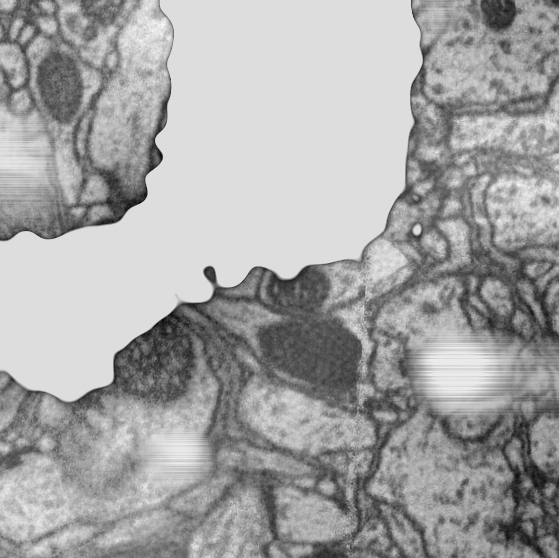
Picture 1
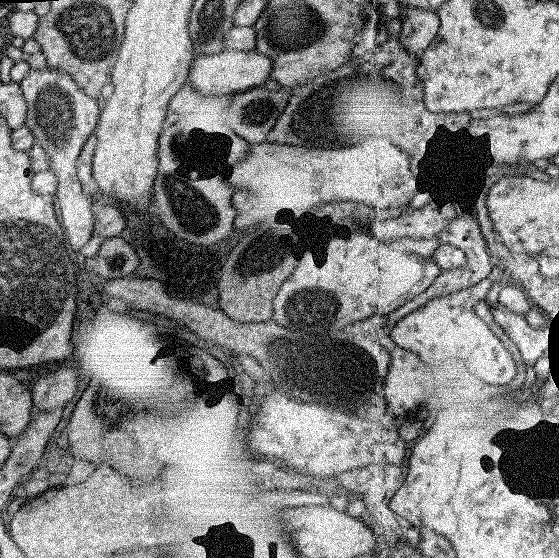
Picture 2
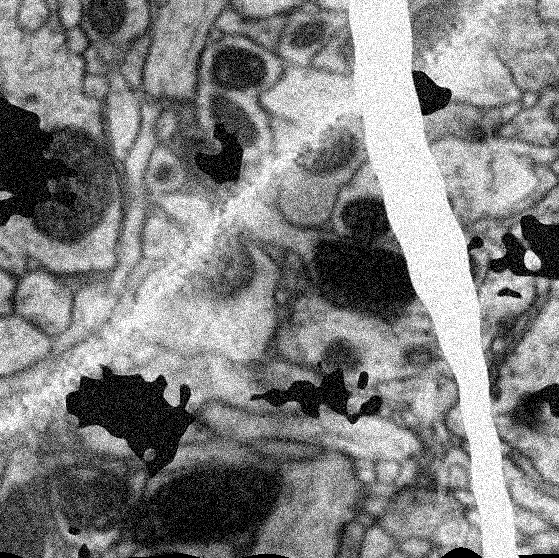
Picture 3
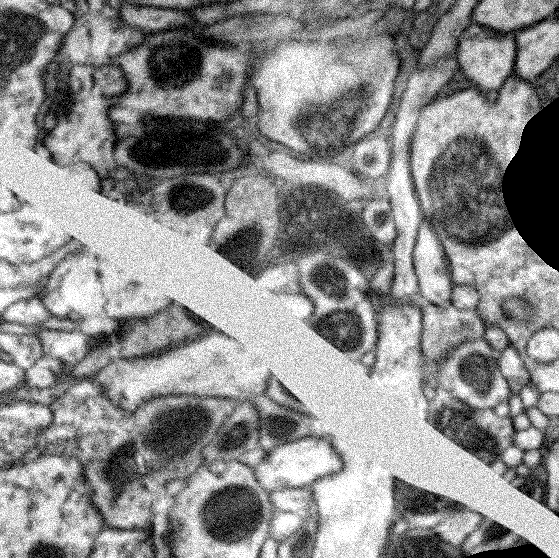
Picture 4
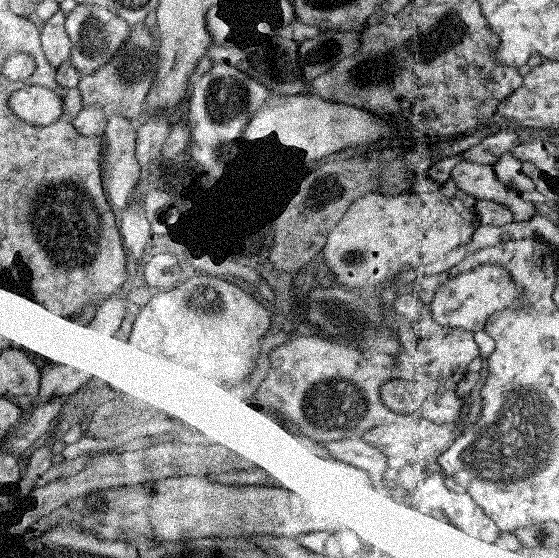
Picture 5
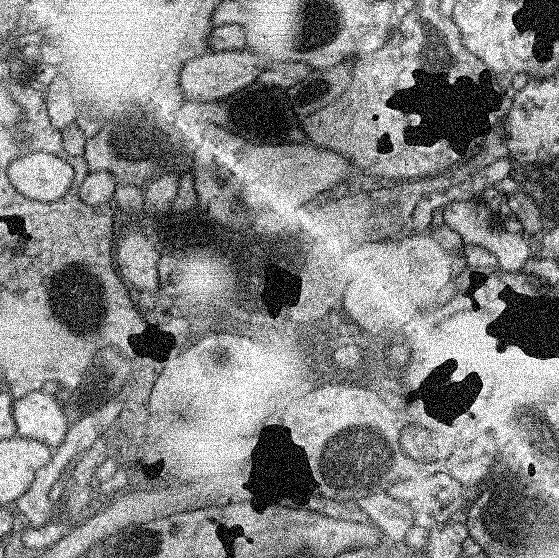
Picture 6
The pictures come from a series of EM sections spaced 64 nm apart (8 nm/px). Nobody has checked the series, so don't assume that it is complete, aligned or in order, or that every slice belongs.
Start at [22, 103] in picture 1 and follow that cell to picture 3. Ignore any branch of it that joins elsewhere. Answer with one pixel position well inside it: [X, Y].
[77, 41]

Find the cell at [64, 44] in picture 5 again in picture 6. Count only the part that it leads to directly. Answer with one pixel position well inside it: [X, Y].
[62, 112]

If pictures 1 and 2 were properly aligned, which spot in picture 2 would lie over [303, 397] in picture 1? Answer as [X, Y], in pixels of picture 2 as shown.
[324, 417]

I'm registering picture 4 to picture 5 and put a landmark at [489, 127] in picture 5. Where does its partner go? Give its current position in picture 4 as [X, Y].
[54, 394]

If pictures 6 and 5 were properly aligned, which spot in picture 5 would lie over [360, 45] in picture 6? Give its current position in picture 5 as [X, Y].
[378, 9]

